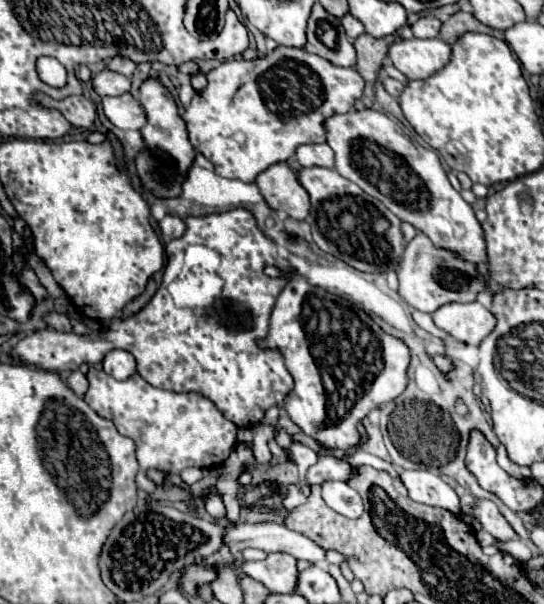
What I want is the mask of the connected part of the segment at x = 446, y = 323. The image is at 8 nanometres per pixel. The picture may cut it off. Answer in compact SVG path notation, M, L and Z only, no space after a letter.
M449 303L433 313L439 329L447 331L457 341L479 345L495 327L495 317L481 303Z

